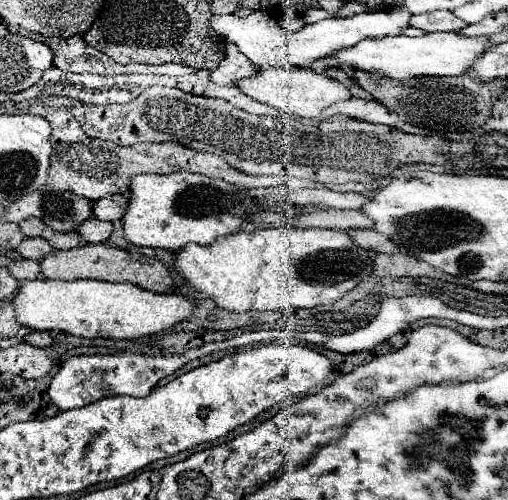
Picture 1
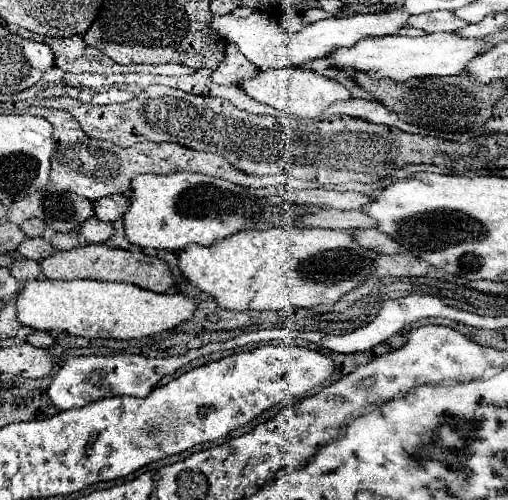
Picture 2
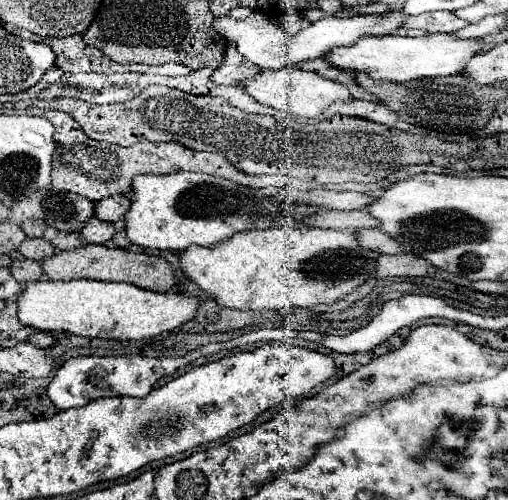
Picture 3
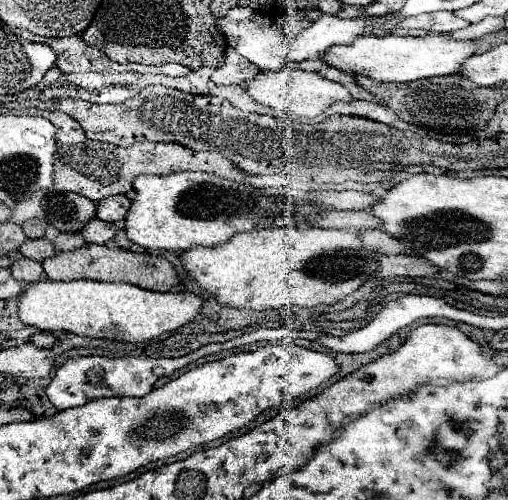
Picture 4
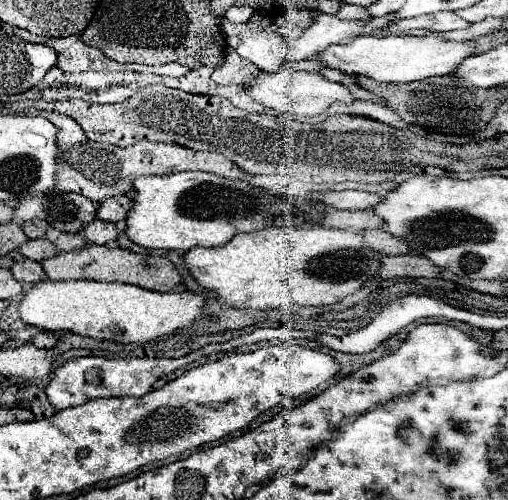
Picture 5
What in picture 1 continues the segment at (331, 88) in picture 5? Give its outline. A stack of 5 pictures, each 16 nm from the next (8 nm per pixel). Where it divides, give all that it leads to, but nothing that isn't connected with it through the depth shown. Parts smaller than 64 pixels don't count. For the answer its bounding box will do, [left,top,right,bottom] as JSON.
[238,68,350,118]

